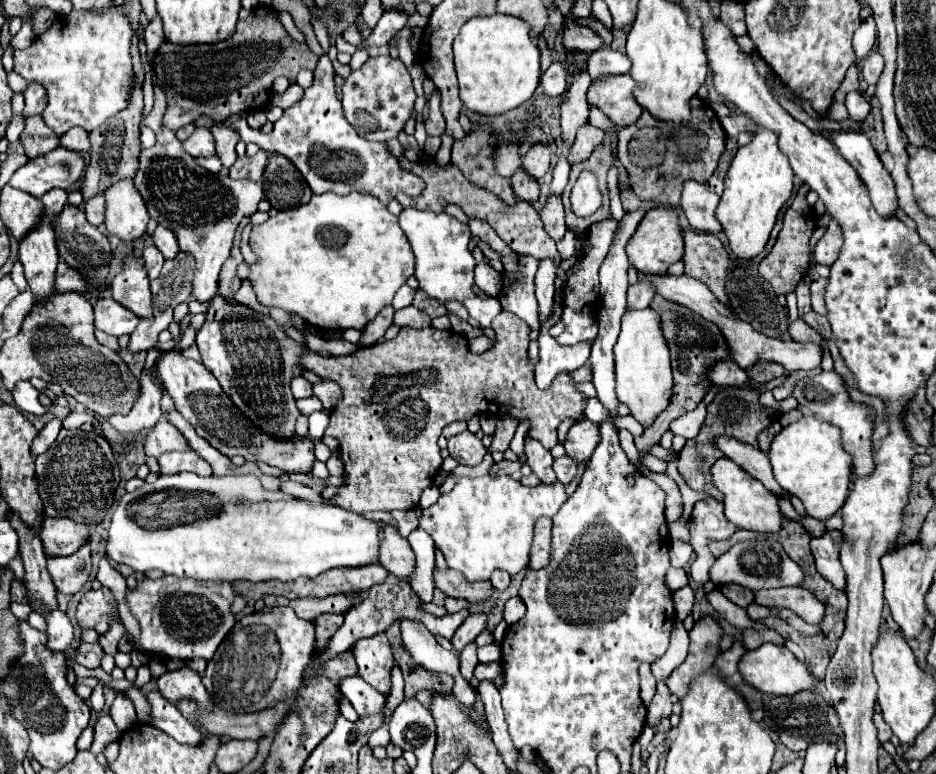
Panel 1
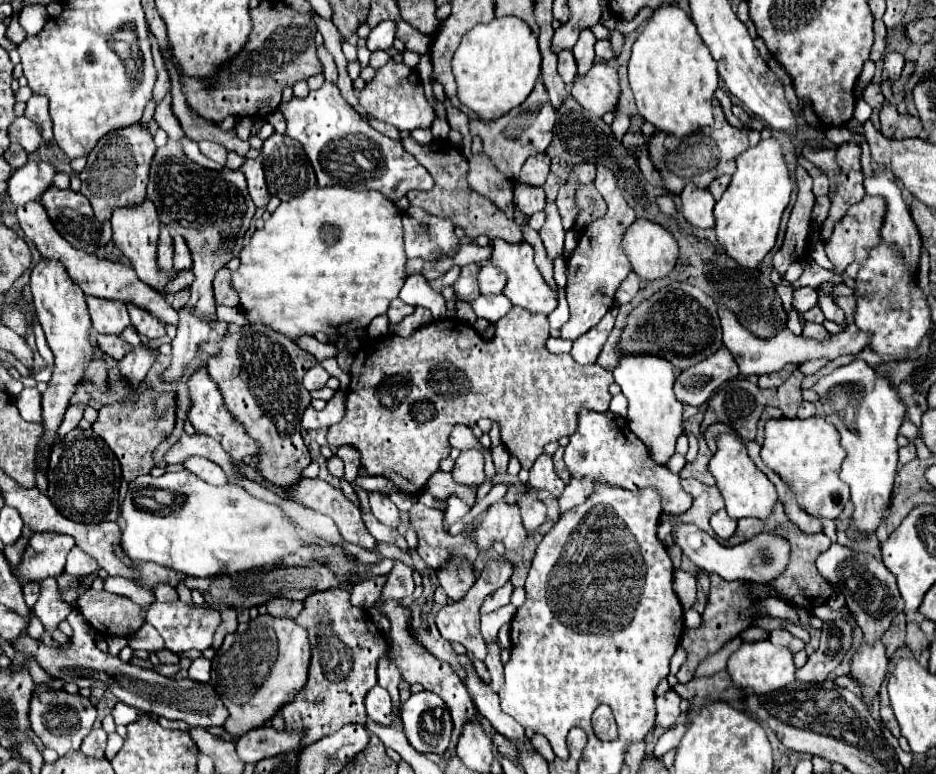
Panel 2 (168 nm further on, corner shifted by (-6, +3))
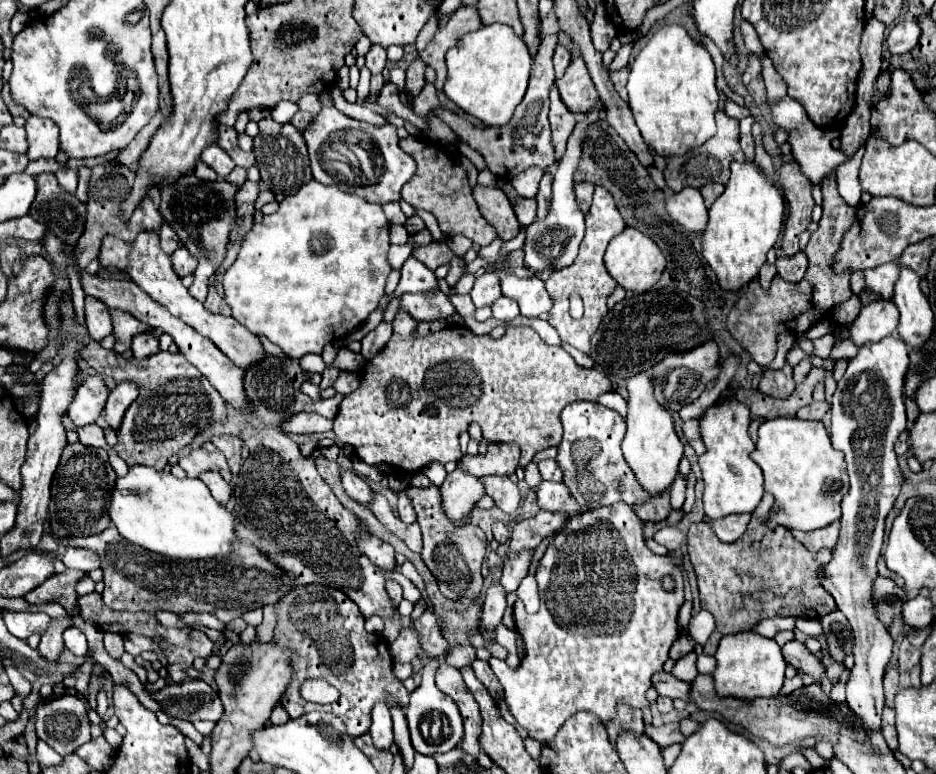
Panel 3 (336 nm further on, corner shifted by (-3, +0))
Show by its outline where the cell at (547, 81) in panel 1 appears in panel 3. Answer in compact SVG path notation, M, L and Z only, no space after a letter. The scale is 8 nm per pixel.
M557 46L555 56L553 56L555 76L557 76L557 78L561 78L561 76L563 76L563 72L565 72L565 70L567 70L567 66L569 66L569 62L571 62L571 54L569 54L569 50L565 50L563 46Z

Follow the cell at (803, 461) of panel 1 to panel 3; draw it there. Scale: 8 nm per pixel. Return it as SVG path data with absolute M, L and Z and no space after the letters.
M773 418L759 426L759 440L751 458L761 466L765 492L775 496L771 522L785 528L811 532L841 518L841 500L849 490L847 466L829 442L821 422L799 418Z

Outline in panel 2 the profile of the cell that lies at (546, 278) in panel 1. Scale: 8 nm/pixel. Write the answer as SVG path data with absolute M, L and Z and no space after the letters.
M546 201L546 207L544 207L544 213L546 213L546 221L542 225L542 229L538 231L542 241L544 241L544 247L550 255L550 259L554 259L556 255L562 255L562 249L564 249L564 227L562 227L562 221L560 221L560 213L558 213L558 207L554 201Z

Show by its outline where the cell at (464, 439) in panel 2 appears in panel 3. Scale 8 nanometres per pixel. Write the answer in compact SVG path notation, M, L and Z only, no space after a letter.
M489 444L487 454L463 454L459 460L473 476L511 476L519 464L517 444Z

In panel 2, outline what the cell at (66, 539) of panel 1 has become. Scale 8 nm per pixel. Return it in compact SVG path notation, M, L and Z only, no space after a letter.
M36 533L24 555L20 565L12 567L12 573L18 577L18 581L30 583L30 581L44 581L48 577L58 577L64 571L66 555L76 543L68 535L54 535L54 533Z

